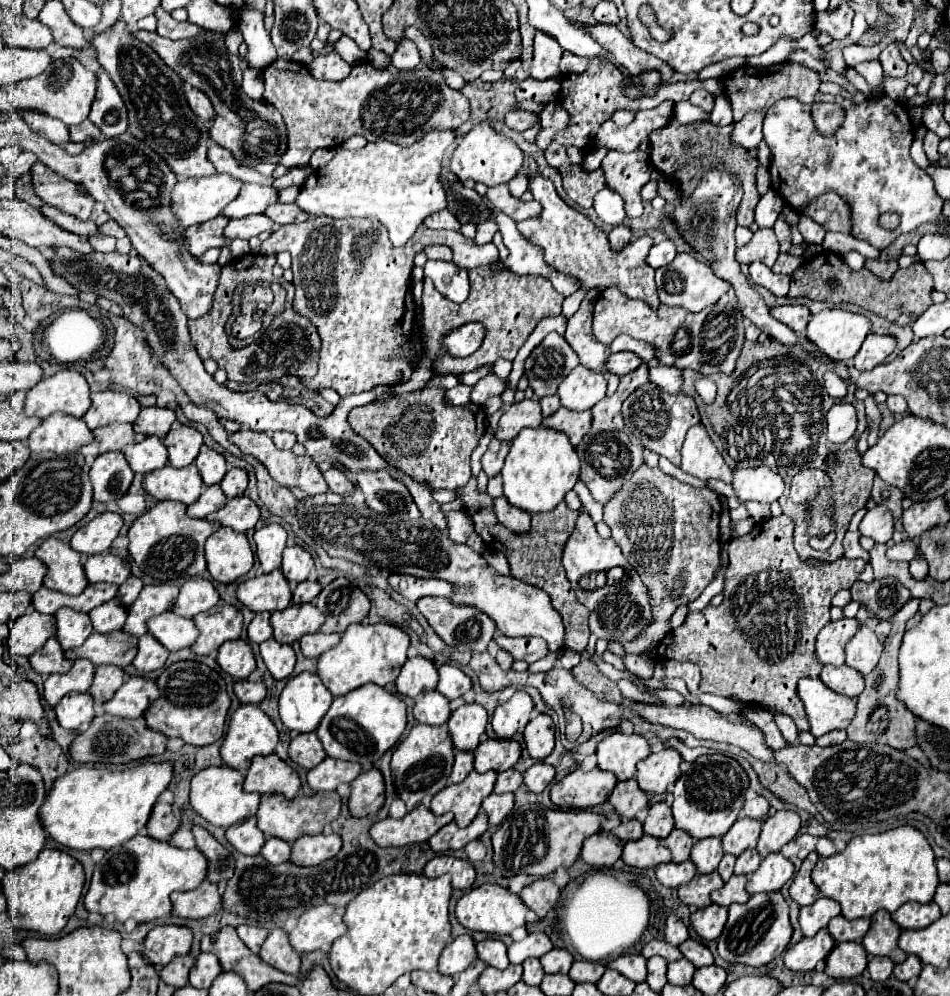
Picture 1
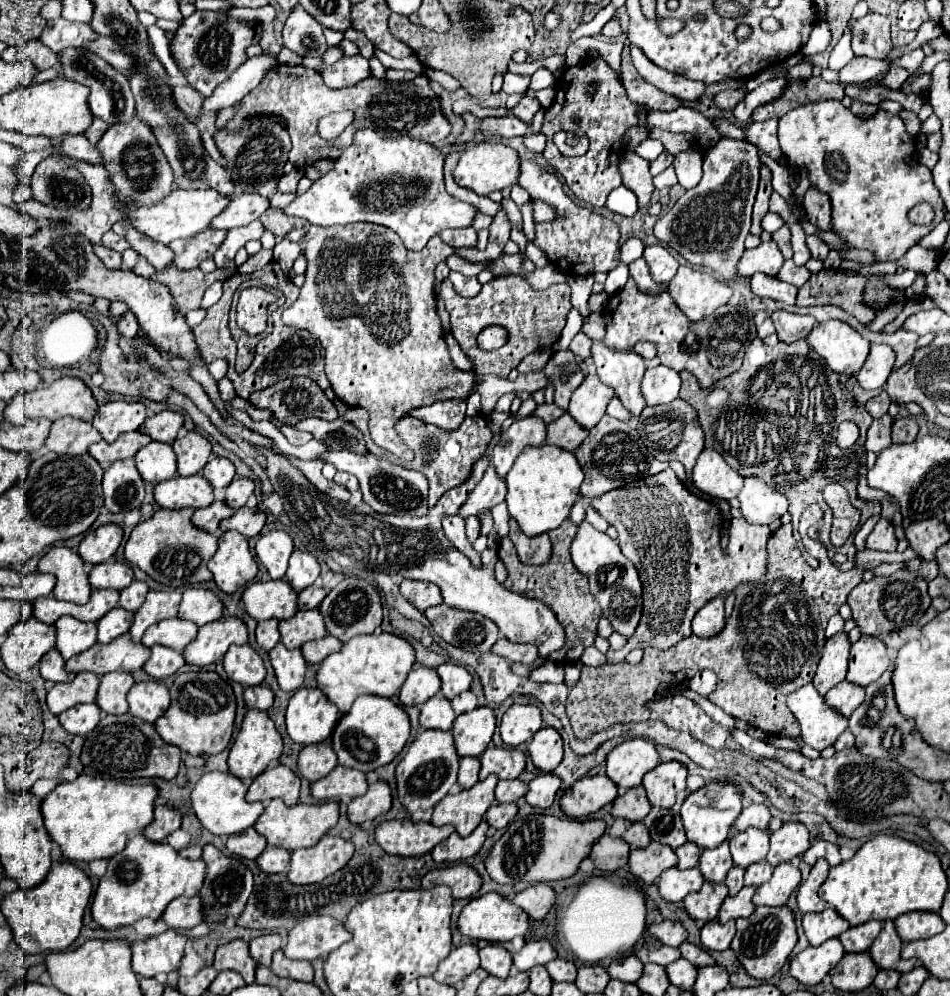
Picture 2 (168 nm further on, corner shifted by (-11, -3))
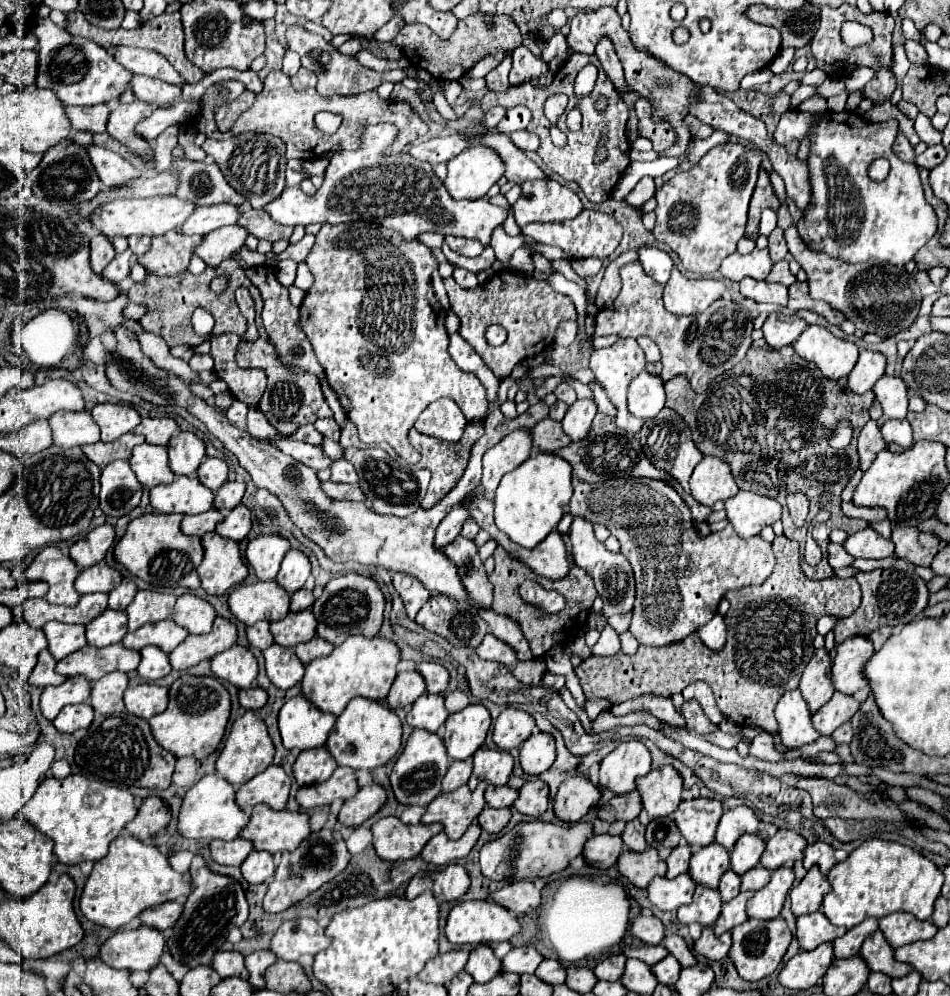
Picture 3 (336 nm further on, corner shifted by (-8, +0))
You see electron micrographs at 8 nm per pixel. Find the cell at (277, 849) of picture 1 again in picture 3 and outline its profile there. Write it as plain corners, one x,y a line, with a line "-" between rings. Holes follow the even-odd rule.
252,851
246,861
242,863
242,875
248,883
264,883
270,881
268,877
274,875
276,865
274,865
274,855
266,851

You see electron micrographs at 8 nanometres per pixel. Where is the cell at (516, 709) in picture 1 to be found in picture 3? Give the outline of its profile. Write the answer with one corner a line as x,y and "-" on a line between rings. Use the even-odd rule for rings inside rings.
506,707
496,723
494,723
494,743
508,751
512,747
520,747
534,731
536,723
534,723
534,717
524,711
524,709
516,709
516,707

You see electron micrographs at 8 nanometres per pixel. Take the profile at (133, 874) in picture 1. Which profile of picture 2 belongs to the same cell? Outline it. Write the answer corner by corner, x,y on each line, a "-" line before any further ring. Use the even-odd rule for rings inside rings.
143,834
129,838
123,852
109,860
105,876
99,880
91,914
93,920
105,928
115,930
129,926
139,918
159,920
167,904
177,896
197,896
205,878
205,864
201,860
181,858
169,844
145,840

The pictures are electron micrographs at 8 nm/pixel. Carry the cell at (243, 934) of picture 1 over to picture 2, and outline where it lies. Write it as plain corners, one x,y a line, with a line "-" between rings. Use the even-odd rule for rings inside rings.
265,934
265,936
253,938
249,942
249,956
263,966
271,966
271,956
279,948
281,948
281,936
279,934

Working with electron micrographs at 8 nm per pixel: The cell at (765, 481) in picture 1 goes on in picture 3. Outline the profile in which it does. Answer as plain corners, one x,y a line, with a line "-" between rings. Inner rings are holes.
740,491
726,501
726,513
736,533
746,539
760,533
762,527
778,521
782,507
772,497
758,495
754,491

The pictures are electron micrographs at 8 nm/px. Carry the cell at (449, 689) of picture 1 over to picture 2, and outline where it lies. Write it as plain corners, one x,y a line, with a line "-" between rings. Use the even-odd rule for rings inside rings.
441,664
437,668
437,674
441,678
441,694
447,700
453,700
461,692
469,690
471,686
471,674
457,664

